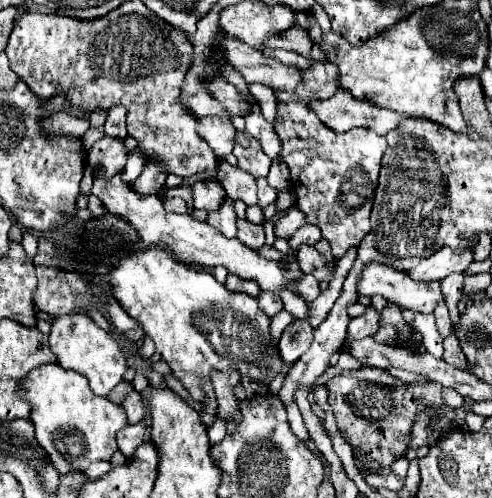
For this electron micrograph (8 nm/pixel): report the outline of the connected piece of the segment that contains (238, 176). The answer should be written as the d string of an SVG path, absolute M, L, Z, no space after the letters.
M220 160L216 180L232 200L256 204L256 178L248 172L242 172L238 166L230 166L226 160Z

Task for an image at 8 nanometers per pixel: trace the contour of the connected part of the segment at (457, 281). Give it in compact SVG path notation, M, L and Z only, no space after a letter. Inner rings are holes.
M453 273L439 281L444 295L444 300L447 305L453 326L458 325L460 313L457 308L458 302L461 299L464 277L460 273Z

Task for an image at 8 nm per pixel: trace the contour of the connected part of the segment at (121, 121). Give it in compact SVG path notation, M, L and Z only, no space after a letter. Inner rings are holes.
M122 106L110 108L104 130L106 130L106 136L124 138L126 136L126 108L122 108Z

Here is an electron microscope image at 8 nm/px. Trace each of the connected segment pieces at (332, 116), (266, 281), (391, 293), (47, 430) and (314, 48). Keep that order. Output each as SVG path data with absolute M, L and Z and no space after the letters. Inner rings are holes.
M340 90L328 100L310 102L310 110L336 134L344 134L352 128L370 128L384 136L390 128L396 128L400 120L408 118L386 108L374 108L374 104L362 104L362 100L354 100L350 92Z
M102 174L94 176L94 186L90 194L98 196L102 204L116 216L124 218L138 234L138 238L148 244L148 246L164 246L174 256L178 256L186 264L198 264L202 268L214 268L218 264L226 266L230 274L242 276L244 280L254 280L262 290L272 290L278 292L280 286L284 284L282 270L278 262L270 262L260 258L254 250L246 248L238 238L226 238L222 232L212 228L206 222L198 222L188 214L170 214L162 208L160 196L140 196L130 184L122 180L120 174L106 178Z
M378 262L366 264L358 280L358 296L372 294L380 294L402 308L422 314L432 314L434 306L442 300L438 282L414 282L404 270Z
M44 364L20 380L18 396L30 404L34 436L60 474L70 470L80 472L88 462L110 460L118 450L116 432L126 426L126 412L116 404L110 404L110 400L94 396L84 376L62 372L58 364ZM64 462L68 464L66 470Z
M292 26L286 32L274 34L264 42L264 48L284 48L284 50L292 50L300 56L312 58L312 60L322 60L326 62L326 56L322 56L322 50L318 44L314 44L308 38L308 32L300 26Z

